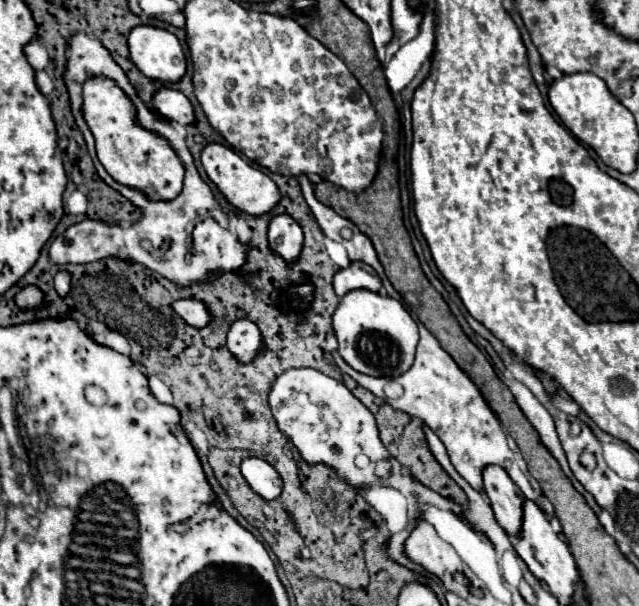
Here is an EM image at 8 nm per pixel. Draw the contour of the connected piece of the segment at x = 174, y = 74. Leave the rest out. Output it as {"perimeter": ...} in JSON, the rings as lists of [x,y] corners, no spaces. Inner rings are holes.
{"perimeter":[[[136,26],[128,36],[130,58],[136,68],[160,82],[180,82],[186,74],[186,56],[178,38],[162,28]]]}

